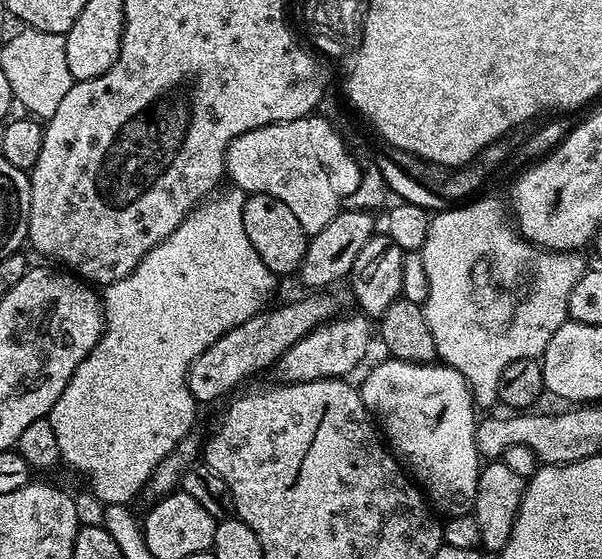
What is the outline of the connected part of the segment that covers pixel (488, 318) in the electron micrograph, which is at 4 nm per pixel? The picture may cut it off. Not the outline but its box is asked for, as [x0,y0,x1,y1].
[422,199,586,406]

